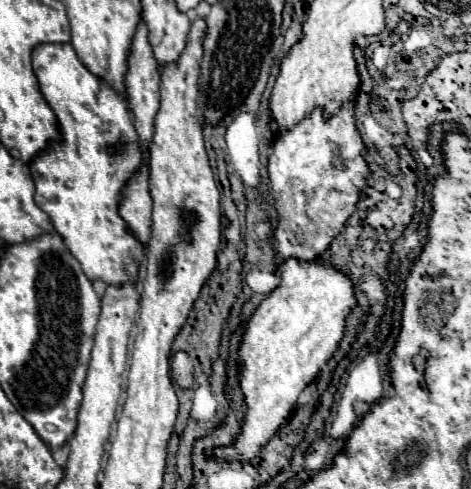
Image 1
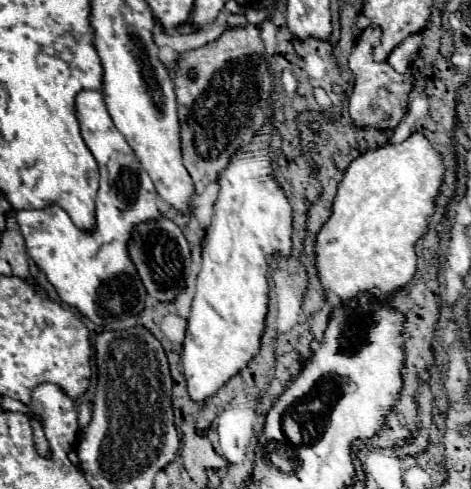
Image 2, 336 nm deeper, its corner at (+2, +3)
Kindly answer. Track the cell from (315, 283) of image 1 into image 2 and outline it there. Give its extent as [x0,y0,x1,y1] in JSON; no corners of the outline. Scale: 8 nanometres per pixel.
[316,133,442,301]

